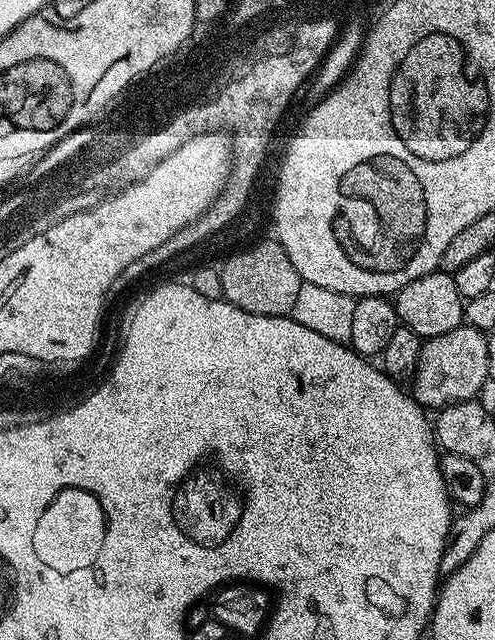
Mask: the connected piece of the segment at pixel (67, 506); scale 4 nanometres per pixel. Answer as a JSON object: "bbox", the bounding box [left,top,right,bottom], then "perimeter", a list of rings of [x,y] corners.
{"bbox":[37,490,106,572],"perimeter":[[[87,490],[65,491],[58,496],[54,504],[42,513],[38,524],[37,538],[41,542],[41,560],[43,568],[49,572],[79,570],[90,568],[97,564],[101,546],[106,532],[106,515],[100,506],[100,501]]]}

